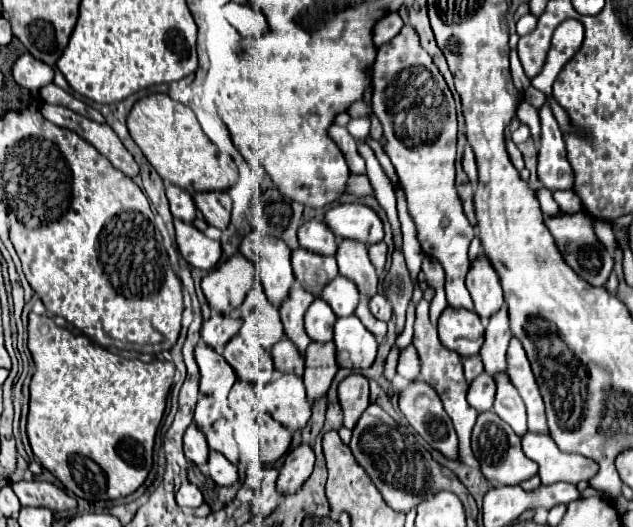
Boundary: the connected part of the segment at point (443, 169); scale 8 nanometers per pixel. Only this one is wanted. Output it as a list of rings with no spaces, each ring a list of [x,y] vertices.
[[[404,25],[392,41],[378,47],[372,81],[374,89],[370,103],[384,129],[382,149],[400,177],[422,253],[442,263],[446,271],[448,305],[472,309],[474,303],[466,291],[464,277],[470,269],[468,245],[474,237],[474,227],[466,219],[454,187],[458,131],[454,97],[432,57],[420,47],[418,33],[410,25]]]

